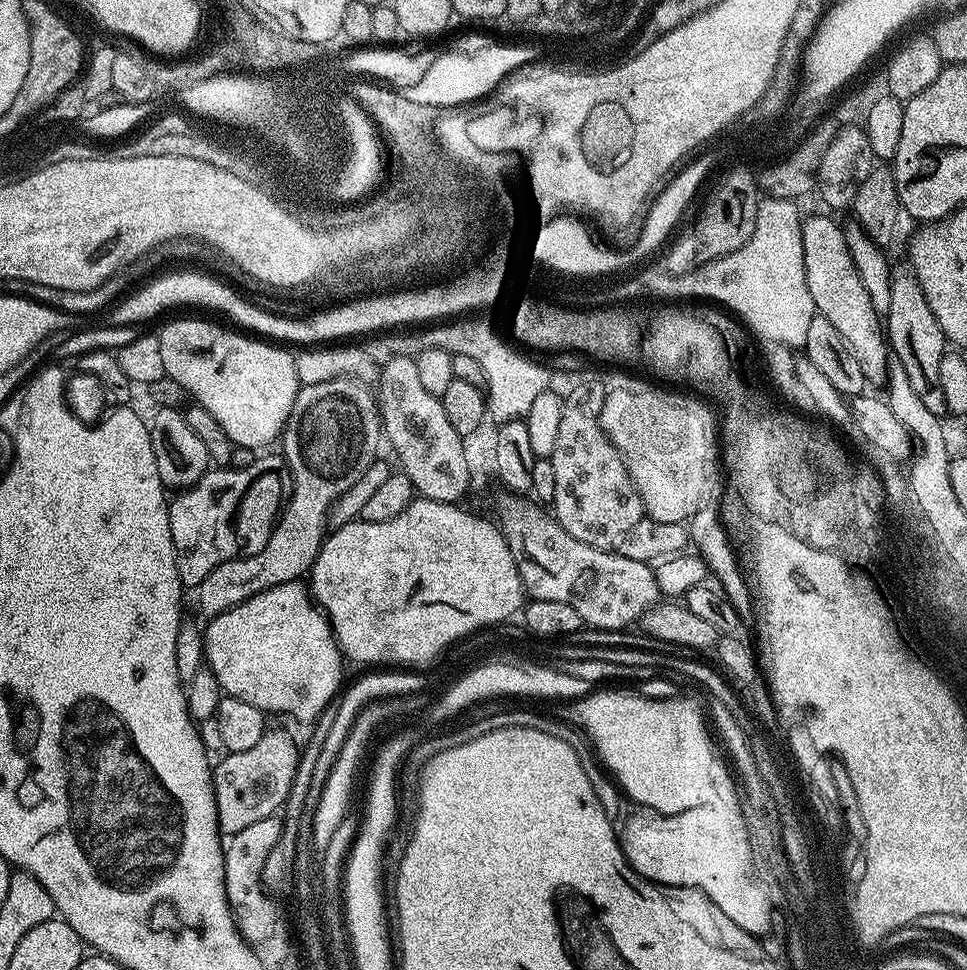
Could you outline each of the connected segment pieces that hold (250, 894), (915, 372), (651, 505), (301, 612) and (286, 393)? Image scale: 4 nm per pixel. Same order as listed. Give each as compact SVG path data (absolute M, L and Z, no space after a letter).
M279 815L262 818L262 822L253 822L246 830L238 830L227 841L224 850L224 889L232 917L236 920L236 929L253 946L260 946L263 940L272 936L276 928L276 904L268 897L269 889L265 885L263 868L270 852L274 850L283 834L284 820Z
M898 266L891 269L890 282L891 305L886 317L886 335L890 352L902 360L903 369L910 378L911 389L930 409L930 414L943 417L948 412L946 398L942 394L942 382L938 369L946 351L944 332L938 326L938 318L934 318L934 310L930 310L930 302L926 302L926 294L912 273L911 267Z
M620 376L617 380L607 381L600 415L602 430L620 451L648 516L667 524L684 524L700 504L708 504L708 500L716 496L716 473L722 470L722 436L718 431L717 413L716 416L712 413L713 405L707 399L684 392L659 388L636 376Z
M291 580L285 584L274 586L270 590L262 590L262 594L254 594L254 598L250 598L230 610L226 610L222 614L211 617L207 623L208 626L206 625L203 629L204 659L206 666L214 672L215 678L223 688L224 696L242 698L242 702L250 702L250 706L258 706L265 714L272 714L272 712L289 712L296 720L318 719L324 711L326 711L325 713L329 711L330 705L337 699L338 693L345 683L343 668L346 667L346 661L336 641L336 635L332 632L332 623L328 621L324 611L320 609L320 605L312 599L312 594L307 583L301 582L300 580Z
M208 320L170 321L158 332L164 375L174 378L174 382L185 388L195 403L214 414L218 426L226 430L235 447L264 450L267 444L272 444L275 440L277 443L283 437L294 398L300 393L302 385L298 378L296 358L291 351L287 352L287 347L277 346L267 339L240 330L233 331L220 324L211 324Z

